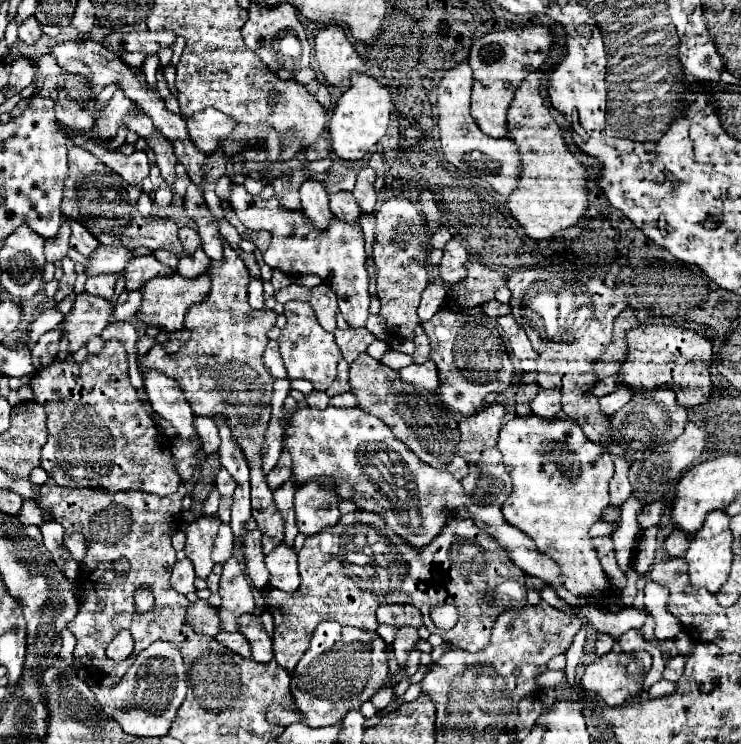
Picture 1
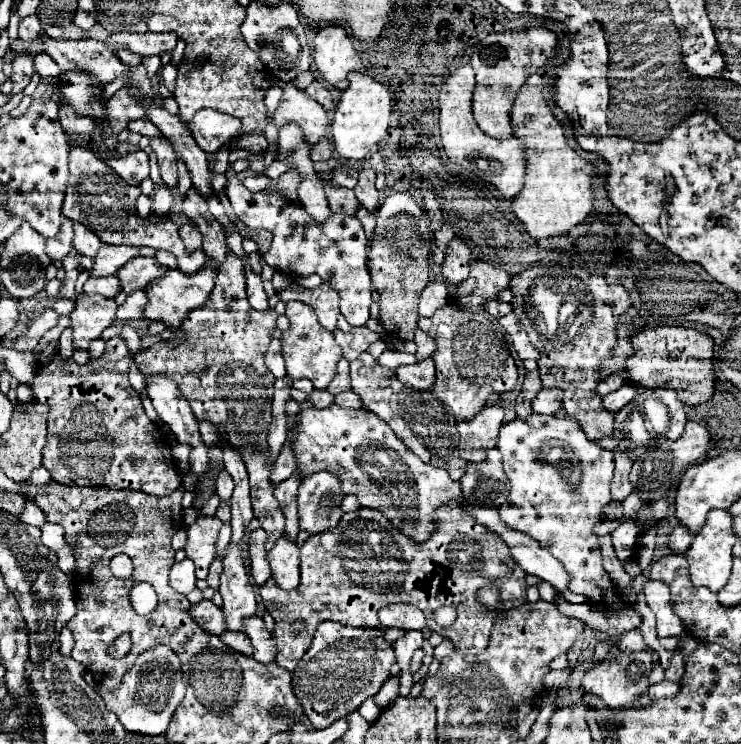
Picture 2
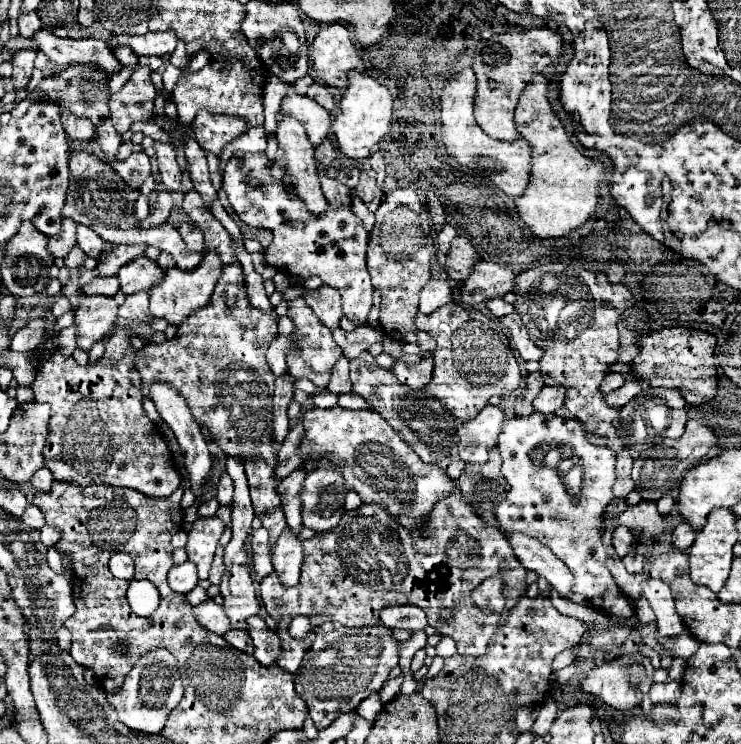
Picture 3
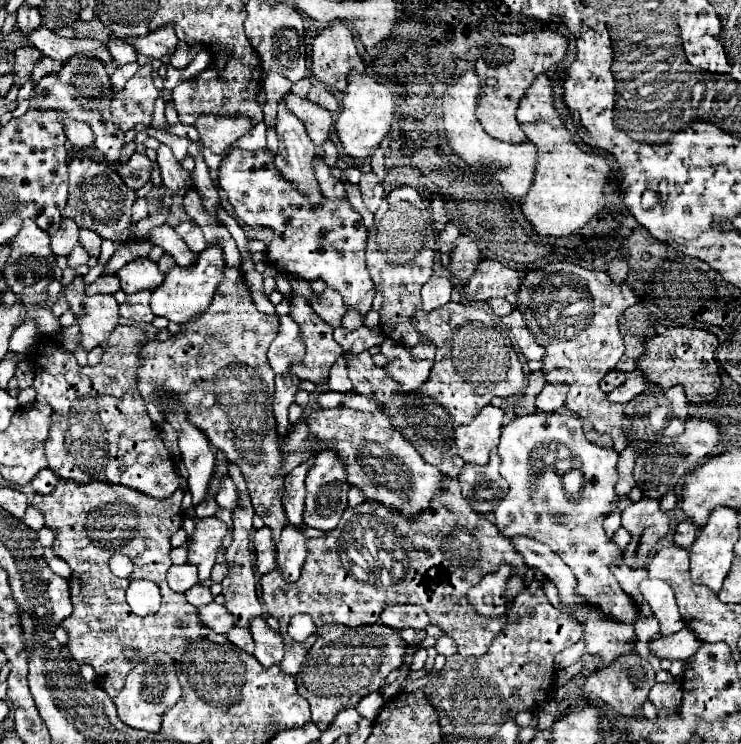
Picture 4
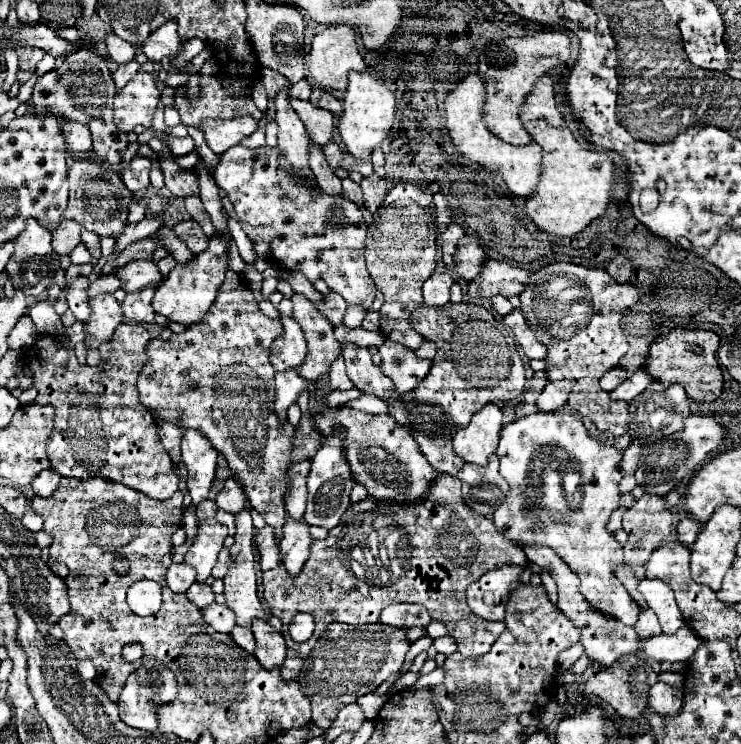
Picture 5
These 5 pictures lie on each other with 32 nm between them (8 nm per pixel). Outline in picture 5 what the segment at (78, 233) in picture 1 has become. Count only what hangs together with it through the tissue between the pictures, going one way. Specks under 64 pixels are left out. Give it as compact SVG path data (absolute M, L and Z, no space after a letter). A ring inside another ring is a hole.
M82 230L82 244L88 248L88 252L94 258L100 258L100 236L88 230Z

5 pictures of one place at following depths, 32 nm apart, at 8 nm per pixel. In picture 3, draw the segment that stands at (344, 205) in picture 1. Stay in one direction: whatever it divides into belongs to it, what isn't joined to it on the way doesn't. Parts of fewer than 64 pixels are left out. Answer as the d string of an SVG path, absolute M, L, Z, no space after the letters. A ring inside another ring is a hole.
M324 168L318 170L318 176L320 176L320 182L322 182L322 192L324 192L324 196L326 196L326 200L330 204L334 204L334 206L336 204L346 204L348 208L352 208L352 192L350 192L350 188L342 186L338 180L326 176Z

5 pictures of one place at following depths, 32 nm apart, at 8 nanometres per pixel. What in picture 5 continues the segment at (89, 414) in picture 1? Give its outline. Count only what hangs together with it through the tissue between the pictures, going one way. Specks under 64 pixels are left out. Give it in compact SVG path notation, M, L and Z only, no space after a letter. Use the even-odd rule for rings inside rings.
M120 324L110 342L108 358L94 368L78 364L74 350L64 348L60 340L54 336L40 336L36 340L34 362L28 362L28 368L34 378L34 388L38 390L36 402L54 406L56 414L60 416L54 422L54 430L46 444L46 454L54 472L58 472L64 478L76 478L76 480L102 478L110 482L120 482L156 500L166 500L178 490L180 480L174 474L174 464L156 434L156 424L150 412L138 400L136 378L142 364L146 362L144 350L148 340L150 340L150 334L138 324Z

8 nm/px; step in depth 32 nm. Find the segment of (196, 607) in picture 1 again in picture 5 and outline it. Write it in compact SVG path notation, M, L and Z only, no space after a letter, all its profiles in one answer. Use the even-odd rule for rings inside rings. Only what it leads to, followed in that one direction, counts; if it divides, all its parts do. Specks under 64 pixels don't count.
M212 602L210 606L202 608L202 618L206 624L210 624L216 632L230 632L230 628L236 626L236 616L226 606Z

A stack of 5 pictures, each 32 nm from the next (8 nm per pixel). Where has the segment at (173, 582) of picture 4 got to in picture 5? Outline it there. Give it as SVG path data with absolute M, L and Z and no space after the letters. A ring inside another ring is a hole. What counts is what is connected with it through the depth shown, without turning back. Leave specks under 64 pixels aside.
M172 564L168 568L166 582L172 592L186 592L196 582L196 570L188 564Z

